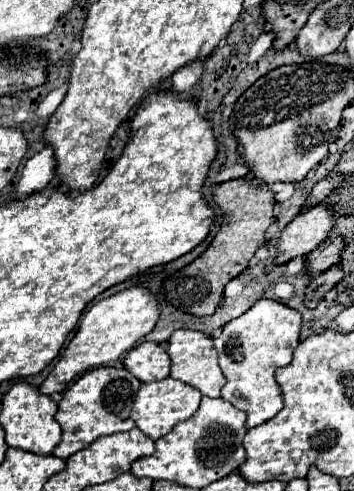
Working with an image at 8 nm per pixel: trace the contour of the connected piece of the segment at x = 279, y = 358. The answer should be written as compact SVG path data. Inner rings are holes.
M260 299L246 313L226 323L220 335L214 337L220 369L226 377L222 397L248 415L246 429L266 423L282 409L284 399L280 385L274 379L274 371L276 367L284 367L292 361L292 353L298 347L300 319L300 313L284 303Z

